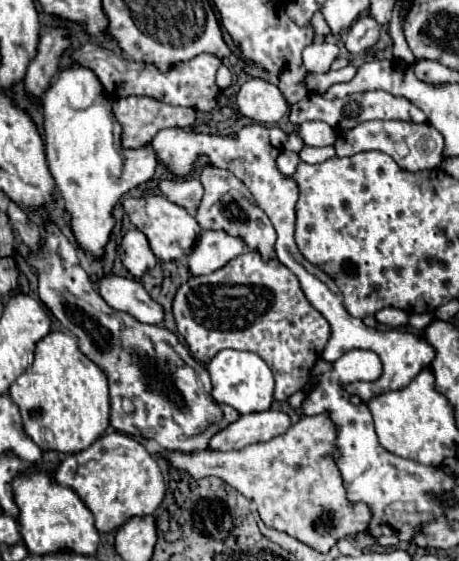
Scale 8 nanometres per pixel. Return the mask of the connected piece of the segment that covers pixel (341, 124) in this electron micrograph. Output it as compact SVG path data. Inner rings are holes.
M367 91L367 93L353 93L347 95L343 99L325 99L319 93L309 93L305 99L301 99L299 103L293 103L289 109L289 121L293 125L299 125L303 121L311 121L311 119L319 119L329 123L335 131L351 131L353 127L357 127L359 123L365 121L375 121L375 119L395 119L395 121L407 121L407 123L427 123L427 115L415 107L411 101L403 99L403 97L393 97L391 93L385 91Z

